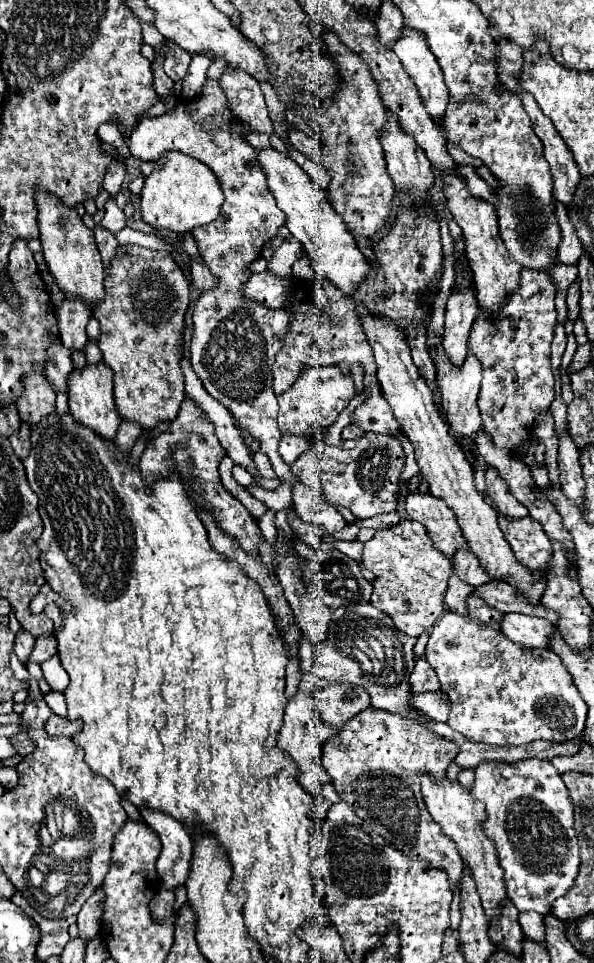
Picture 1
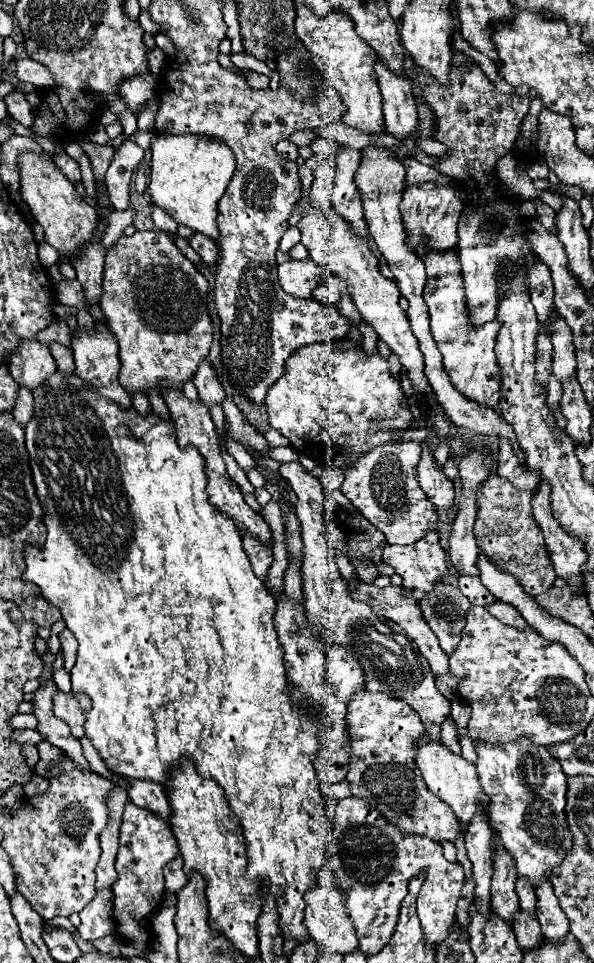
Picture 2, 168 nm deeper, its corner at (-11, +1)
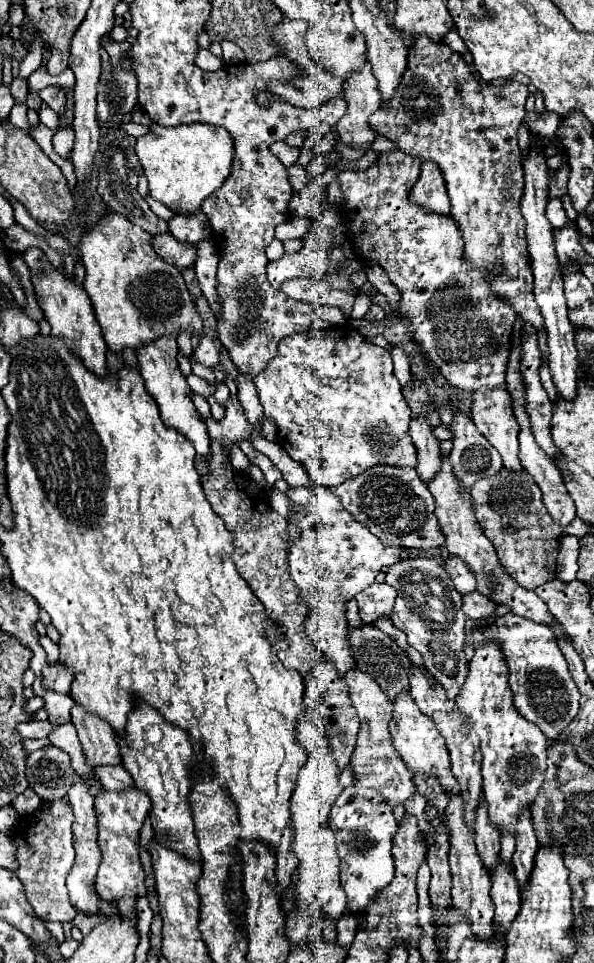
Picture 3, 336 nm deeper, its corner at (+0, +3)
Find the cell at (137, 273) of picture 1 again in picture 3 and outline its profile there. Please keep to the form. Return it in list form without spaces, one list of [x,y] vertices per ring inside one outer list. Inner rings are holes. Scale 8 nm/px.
[[[109,209],[91,225],[79,241],[79,253],[85,265],[83,287],[91,299],[109,351],[119,353],[125,347],[139,349],[143,343],[167,333],[191,331],[195,335],[203,329],[183,275],[153,251],[147,231],[119,213]]]

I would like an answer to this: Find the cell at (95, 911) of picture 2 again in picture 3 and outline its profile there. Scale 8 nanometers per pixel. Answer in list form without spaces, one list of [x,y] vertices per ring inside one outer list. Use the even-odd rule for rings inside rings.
[[[75,775],[75,783],[73,789],[69,791],[69,801],[73,805],[73,833],[77,835],[77,861],[73,865],[73,869],[69,871],[67,877],[67,887],[69,887],[69,897],[71,903],[83,911],[83,913],[97,913],[97,905],[99,905],[99,897],[95,893],[95,875],[101,863],[101,849],[97,845],[97,815],[93,809],[93,797],[87,791],[87,785]]]

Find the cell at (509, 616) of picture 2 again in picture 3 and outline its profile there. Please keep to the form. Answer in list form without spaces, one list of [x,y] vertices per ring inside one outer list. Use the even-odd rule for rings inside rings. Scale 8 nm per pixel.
[[[473,591],[473,593],[463,595],[463,607],[461,607],[461,609],[465,611],[465,615],[467,615],[469,619],[481,621],[481,619],[489,617],[489,613],[493,615],[495,605],[493,605],[493,601],[491,601],[489,597],[481,595],[479,591]]]

